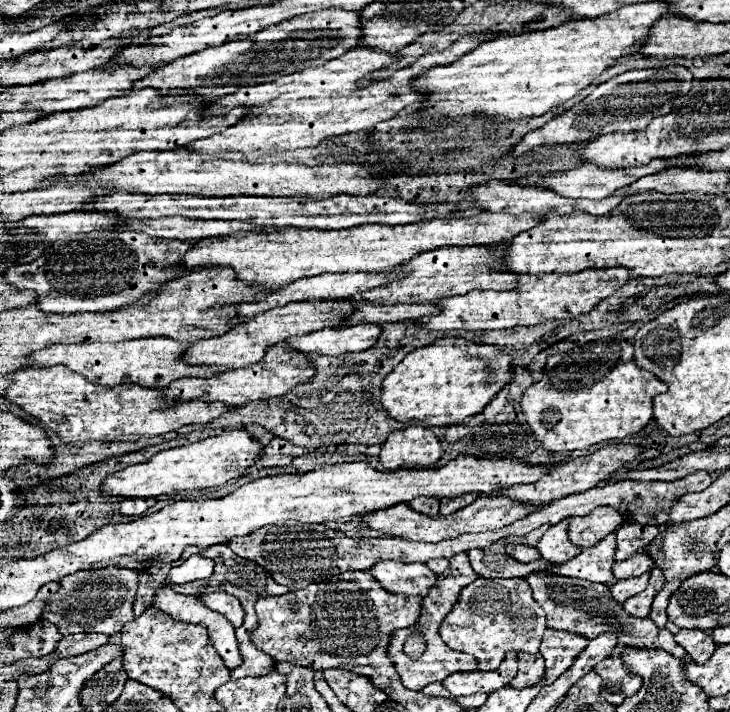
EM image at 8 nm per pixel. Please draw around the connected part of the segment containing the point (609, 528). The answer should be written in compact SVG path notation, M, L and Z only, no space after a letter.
M600 506L592 510L588 516L574 516L570 518L568 536L572 544L580 548L594 546L596 542L604 540L608 534L612 534L620 524L624 522L622 514L614 510L612 506Z

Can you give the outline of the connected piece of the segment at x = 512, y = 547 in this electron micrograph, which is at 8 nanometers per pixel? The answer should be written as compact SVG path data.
M508 544L506 546L506 552L516 558L518 562L532 562L532 560L538 560L540 554L536 548L530 548L526 544Z

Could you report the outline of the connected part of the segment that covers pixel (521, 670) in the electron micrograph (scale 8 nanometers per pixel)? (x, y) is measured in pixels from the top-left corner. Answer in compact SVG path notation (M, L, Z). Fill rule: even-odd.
M518 654L518 674L512 678L512 688L536 686L544 678L544 658L542 654Z

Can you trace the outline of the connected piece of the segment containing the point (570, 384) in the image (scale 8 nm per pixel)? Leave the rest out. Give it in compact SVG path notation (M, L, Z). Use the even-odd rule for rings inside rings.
M622 336L588 342L566 354L550 356L540 382L522 396L528 426L550 452L612 444L640 432L652 420L652 398L668 386L634 362L632 344Z

